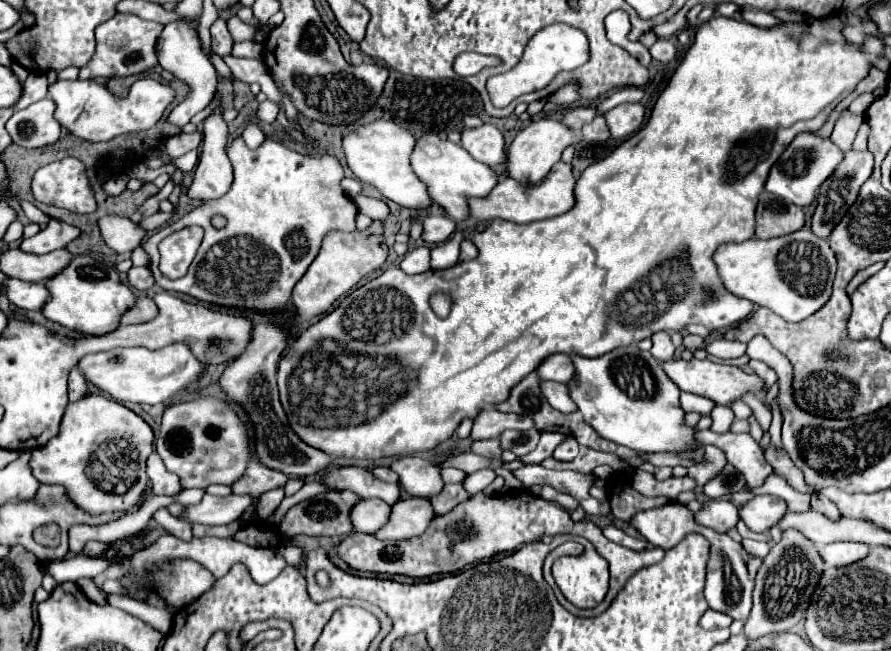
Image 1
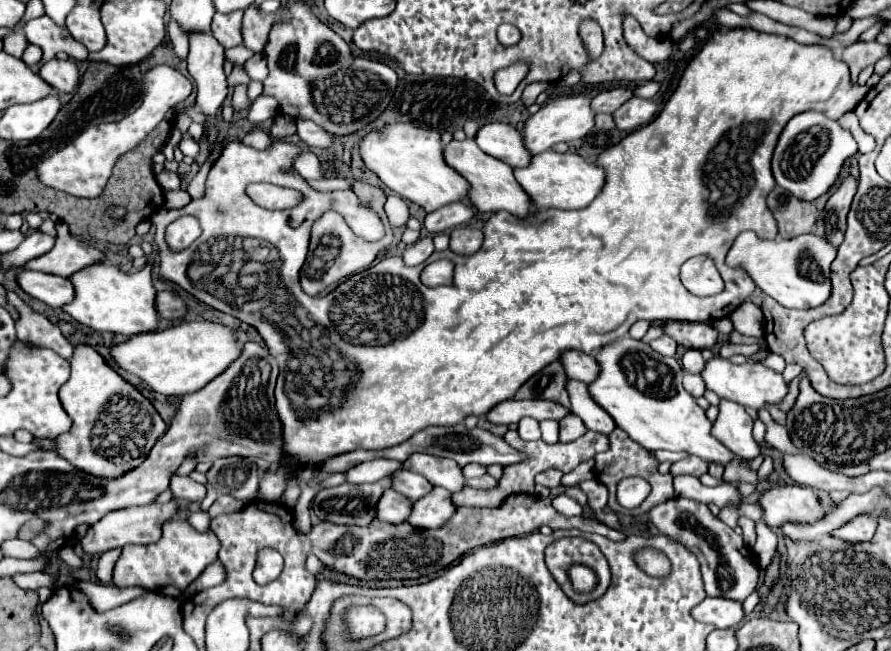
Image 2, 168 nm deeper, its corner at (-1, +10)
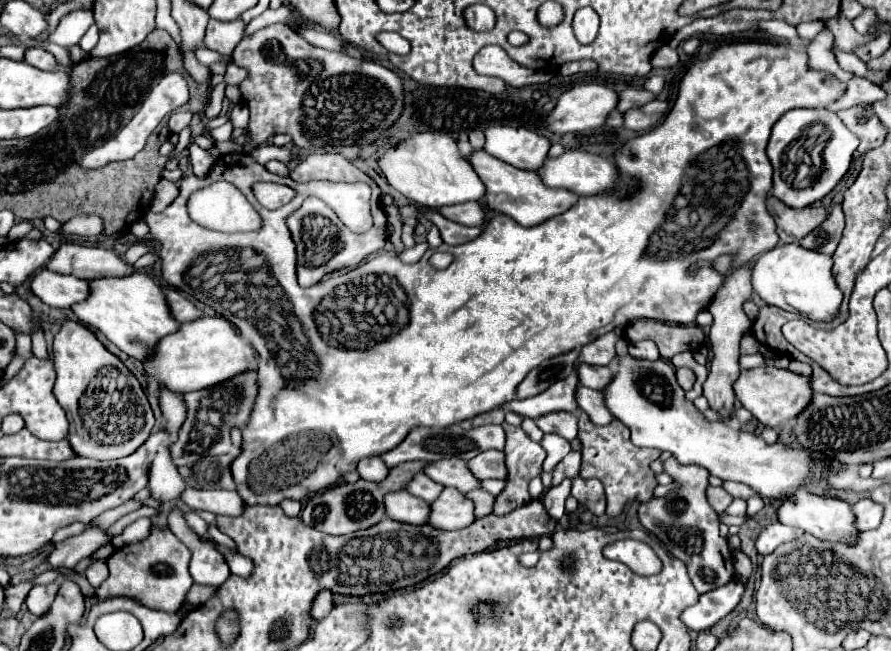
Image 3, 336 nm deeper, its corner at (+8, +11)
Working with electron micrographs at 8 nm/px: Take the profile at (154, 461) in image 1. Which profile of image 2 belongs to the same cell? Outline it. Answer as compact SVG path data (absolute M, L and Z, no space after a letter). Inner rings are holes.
M173 474L169 480L169 488L175 498L187 500L187 502L201 502L205 498L205 486L193 482L189 476L177 476Z

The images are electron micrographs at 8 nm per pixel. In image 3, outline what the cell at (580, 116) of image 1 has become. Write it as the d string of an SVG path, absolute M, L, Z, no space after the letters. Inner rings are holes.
M628 87L628 89L624 89L622 93L620 93L620 103L618 103L618 111L622 111L622 113L626 113L628 109L634 109L634 107L640 107L642 103L646 105L646 103L650 103L650 101L654 101L656 99L656 95L654 93L650 93L650 91L646 91L646 89L634 89L634 87Z

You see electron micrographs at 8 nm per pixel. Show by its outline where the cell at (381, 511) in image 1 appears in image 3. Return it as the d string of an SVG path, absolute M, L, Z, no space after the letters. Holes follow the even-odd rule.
M396 491L386 495L386 513L390 519L410 525L424 525L430 517L430 503L414 497L408 491Z

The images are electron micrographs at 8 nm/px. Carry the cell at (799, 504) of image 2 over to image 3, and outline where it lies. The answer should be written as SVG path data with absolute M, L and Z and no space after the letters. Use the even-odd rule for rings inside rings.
M798 491L792 501L782 501L778 507L778 521L790 527L800 527L806 533L830 543L854 545L854 537L858 535L858 529L854 529L854 513L850 503L834 497L814 495L810 491Z

